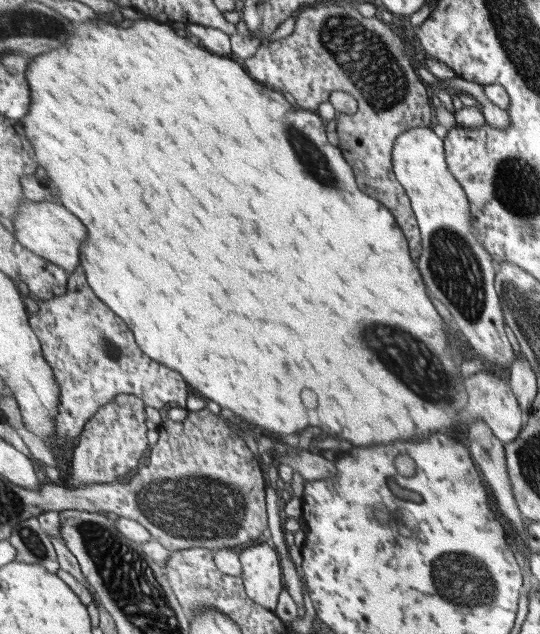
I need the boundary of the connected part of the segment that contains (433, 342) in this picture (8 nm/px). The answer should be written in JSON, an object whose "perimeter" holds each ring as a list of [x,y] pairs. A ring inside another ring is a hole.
{"perimeter":[[[100,16],[100,17],[99,17],[99,18],[96,18],[96,19],[94,19],[94,20],[92,20],[92,21],[89,21],[89,22],[75,22],[75,21],[72,21],[72,23],[73,23],[73,26],[74,26],[74,27],[75,27],[75,34],[74,34],[74,35],[73,35],[73,36],[72,36],[72,37],[71,37],[71,38],[70,38],[70,39],[69,39],[69,40],[68,40],[68,41],[67,41],[67,42],[66,42],[66,43],[63,43],[63,44],[62,44],[62,45],[59,45],[59,46],[58,46],[58,47],[55,47],[55,48],[54,48],[54,49],[53,49],[53,50],[52,50],[52,51],[45,51],[45,52],[44,52],[44,53],[39,53],[39,54],[38,54],[38,55],[35,55],[35,54],[34,54],[34,56],[33,56],[33,59],[32,59],[32,60],[31,60],[31,63],[29,63],[29,68],[28,68],[28,70],[26,70],[26,74],[24,74],[24,75],[27,75],[27,77],[28,77],[28,81],[29,81],[29,86],[30,86],[30,87],[31,87],[31,93],[32,93],[32,104],[31,104],[31,109],[29,109],[29,113],[27,113],[27,116],[26,116],[26,117],[23,117],[23,119],[22,119],[22,122],[23,122],[23,125],[24,125],[24,131],[25,131],[25,132],[26,132],[26,137],[28,137],[28,139],[29,139],[29,140],[30,140],[30,141],[29,141],[29,142],[30,142],[30,143],[31,143],[31,147],[32,147],[32,149],[33,149],[33,150],[34,150],[34,151],[35,151],[35,154],[36,154],[36,155],[37,155],[37,159],[36,159],[36,161],[37,161],[37,162],[38,162],[38,163],[39,163],[39,167],[43,167],[43,168],[44,168],[44,169],[45,169],[45,170],[46,170],[46,171],[47,171],[47,174],[48,174],[48,175],[49,175],[49,186],[50,186],[50,189],[51,189],[51,194],[52,194],[52,195],[53,195],[53,196],[54,196],[54,197],[55,197],[55,198],[58,198],[58,199],[59,199],[59,200],[60,200],[60,204],[62,204],[62,205],[63,205],[63,206],[64,206],[64,207],[65,207],[65,208],[66,208],[66,209],[69,209],[69,210],[71,210],[71,212],[72,212],[72,213],[73,213],[73,214],[76,214],[76,217],[79,217],[79,218],[80,218],[80,219],[81,219],[81,221],[82,221],[82,222],[83,222],[83,224],[84,224],[84,225],[85,225],[85,226],[86,226],[86,227],[87,227],[87,229],[88,229],[88,231],[89,231],[89,237],[87,237],[87,239],[84,239],[84,243],[83,243],[83,244],[81,244],[81,266],[82,266],[82,268],[84,268],[84,272],[85,272],[85,274],[86,274],[86,275],[87,275],[87,282],[88,282],[88,285],[91,285],[91,289],[92,289],[92,291],[94,291],[94,293],[95,293],[95,294],[96,294],[96,296],[98,296],[98,297],[99,297],[99,298],[100,298],[100,301],[103,301],[103,302],[104,302],[104,303],[105,303],[105,304],[106,304],[106,305],[107,305],[107,306],[108,306],[108,307],[109,307],[109,308],[110,308],[110,309],[111,309],[111,310],[112,310],[112,311],[113,311],[113,312],[114,312],[114,313],[115,313],[115,314],[116,314],[116,315],[118,315],[118,316],[119,316],[119,317],[120,317],[120,318],[122,318],[122,319],[123,319],[123,321],[124,321],[124,322],[126,322],[126,323],[127,323],[127,325],[128,325],[128,326],[129,326],[129,327],[130,327],[130,328],[131,328],[131,329],[132,329],[132,331],[133,331],[133,332],[132,332],[132,333],[133,333],[133,334],[134,334],[134,337],[135,337],[135,342],[136,342],[136,343],[138,343],[138,347],[139,347],[139,349],[140,349],[140,350],[142,350],[142,351],[143,351],[143,353],[144,353],[144,354],[146,354],[146,355],[147,355],[147,356],[148,356],[148,357],[151,357],[151,358],[154,358],[154,359],[155,359],[155,360],[156,360],[156,361],[158,361],[158,362],[160,362],[160,363],[161,363],[161,364],[162,364],[162,365],[166,365],[166,366],[168,366],[168,367],[169,367],[169,368],[170,368],[170,369],[174,369],[174,370],[176,370],[176,371],[177,371],[177,372],[178,372],[178,373],[181,373],[181,376],[182,376],[182,377],[183,377],[183,378],[184,378],[184,381],[185,381],[185,382],[187,382],[187,383],[188,383],[188,385],[191,385],[191,386],[192,386],[192,387],[194,387],[194,389],[196,389],[196,391],[198,391],[198,393],[200,393],[200,395],[203,395],[203,396],[202,396],[202,397],[203,397],[203,398],[204,398],[204,399],[206,399],[206,400],[212,400],[212,401],[215,401],[215,402],[216,402],[216,403],[218,403],[218,405],[219,405],[219,406],[220,406],[220,408],[222,408],[222,409],[223,409],[223,408],[224,408],[224,409],[229,409],[229,410],[230,410],[230,411],[232,411],[232,412],[234,412],[234,415],[236,415],[236,416],[238,416],[238,417],[240,417],[240,418],[242,418],[242,419],[243,419],[243,420],[244,420],[244,421],[247,421],[247,422],[251,422],[251,423],[253,423],[253,424],[254,424],[254,425],[256,425],[256,427],[260,427],[260,429],[266,429],[266,431],[270,431],[270,433],[276,433],[276,435],[279,435],[279,436],[280,436],[280,435],[281,435],[281,436],[284,436],[284,437],[287,437],[287,438],[289,438],[289,439],[291,439],[291,435],[292,435],[292,434],[293,434],[293,433],[296,433],[296,431],[302,431],[302,429],[306,429],[306,427],[308,427],[308,425],[314,425],[314,426],[316,426],[316,427],[322,427],[322,429],[324,429],[324,433],[322,433],[322,434],[323,434],[323,435],[327,435],[327,436],[329,436],[329,437],[334,437],[334,439],[344,439],[344,441],[349,441],[349,442],[350,442],[350,443],[351,443],[351,445],[353,445],[353,446],[356,446],[356,447],[360,447],[360,446],[362,446],[362,447],[368,447],[368,445],[372,445],[372,443],[382,443],[382,441],[384,441],[384,445],[386,445],[386,443],[392,443],[392,444],[394,444],[394,443],[395,443],[395,442],[398,442],[398,441],[400,441],[400,443],[404,443],[404,441],[406,441],[406,442],[410,442],[410,441],[412,441],[412,439],[422,439],[422,437],[428,437],[428,436],[429,436],[429,435],[433,435],[433,433],[435,433],[435,432],[436,432],[436,431],[440,431],[440,432],[444,432],[444,433],[446,433],[446,434],[450,434],[450,435],[455,435],[455,433],[454,433],[454,431],[456,431],[456,429],[458,429],[458,427],[460,427],[460,424],[461,424],[461,422],[460,422],[460,419],[459,419],[459,418],[458,418],[458,413],[460,413],[460,412],[461,412],[461,411],[462,411],[462,410],[464,410],[464,408],[466,408],[466,406],[468,406],[468,402],[469,402],[469,393],[468,393],[468,389],[467,389],[467,387],[466,387],[466,386],[465,386],[465,383],[464,383],[464,379],[462,379],[462,375],[460,375],[460,369],[458,369],[458,361],[456,361],[456,351],[454,351],[454,347],[452,347],[452,331],[450,331],[450,329],[448,329],[448,327],[446,327],[446,323],[444,323],[444,319],[442,319],[442,317],[440,317],[440,315],[438,315],[438,311],[436,311],[436,307],[434,307],[434,305],[432,305],[432,301],[430,301],[430,297],[428,297],[428,291],[426,291],[426,285],[424,285],[424,281],[422,281],[422,275],[420,275],[420,273],[418,273],[418,267],[416,267],[416,263],[414,263],[414,261],[412,261],[412,257],[410,257],[410,251],[411,251],[411,249],[410,249],[410,248],[409,248],[409,241],[408,241],[408,240],[407,240],[407,237],[406,237],[406,236],[405,236],[405,233],[404,233],[404,232],[403,232],[403,229],[402,229],[402,228],[401,228],[401,227],[400,227],[400,225],[398,225],[398,224],[397,224],[397,221],[396,221],[396,217],[395,217],[395,215],[394,215],[394,214],[393,214],[393,213],[392,213],[392,212],[391,212],[391,211],[390,211],[390,210],[389,210],[389,209],[388,209],[388,208],[387,208],[387,206],[384,206],[384,205],[383,205],[383,204],[382,204],[382,203],[381,203],[381,202],[379,202],[379,201],[378,201],[378,200],[377,200],[377,199],[376,199],[376,198],[373,198],[373,197],[372,197],[372,196],[370,196],[370,195],[368,195],[368,194],[367,194],[367,193],[364,193],[364,192],[363,192],[363,190],[361,190],[361,189],[360,189],[360,188],[359,188],[359,184],[358,184],[358,181],[356,181],[356,177],[355,177],[355,170],[354,170],[354,166],[353,166],[353,165],[350,165],[350,164],[349,164],[349,160],[348,160],[348,158],[346,158],[346,157],[344,157],[344,153],[343,153],[343,150],[341,150],[341,149],[340,149],[340,148],[339,148],[339,147],[334,147],[334,145],[330,145],[330,143],[328,143],[328,141],[326,141],[326,129],[324,129],[324,121],[322,121],[322,118],[321,118],[321,117],[320,117],[320,116],[319,116],[319,114],[318,114],[318,113],[317,113],[317,112],[316,112],[316,111],[313,111],[313,112],[312,112],[312,113],[308,113],[308,111],[304,111],[304,108],[300,108],[300,109],[294,109],[294,111],[292,111],[292,105],[290,105],[290,103],[288,103],[288,101],[286,101],[286,99],[284,99],[284,97],[282,97],[282,95],[280,95],[280,93],[276,93],[276,91],[270,91],[270,89],[266,89],[266,87],[262,87],[262,85],[260,85],[260,83],[256,83],[256,80],[255,80],[255,78],[252,78],[252,77],[248,77],[248,75],[249,75],[249,74],[248,74],[248,73],[247,73],[247,71],[246,71],[246,70],[245,70],[245,69],[244,69],[244,68],[245,68],[245,67],[242,67],[242,65],[241,65],[241,64],[240,64],[240,65],[238,65],[238,63],[236,63],[236,61],[235,61],[235,60],[233,60],[233,59],[226,59],[226,56],[220,56],[220,55],[219,55],[219,54],[216,54],[216,55],[212,55],[212,52],[211,52],[211,51],[210,51],[210,50],[208,50],[208,49],[206,49],[206,48],[204,48],[204,47],[202,47],[202,46],[201,46],[201,45],[199,45],[199,46],[196,46],[196,45],[195,45],[195,44],[194,44],[194,43],[193,43],[193,42],[191,42],[191,41],[190,41],[190,40],[189,40],[189,39],[188,39],[188,38],[187,38],[187,37],[180,37],[180,36],[178,36],[178,35],[177,35],[177,34],[176,34],[176,33],[174,33],[174,31],[172,31],[172,29],[170,29],[170,27],[168,27],[168,23],[166,23],[166,24],[164,24],[164,23],[160,23],[160,22],[158,22],[158,21],[156,21],[156,20],[154,20],[154,19],[152,19],[152,18],[149,18],[149,17],[145,17],[145,18],[144,18],[144,19],[140,19],[140,20],[136,20],[136,21],[134,21],[134,24],[133,24],[133,25],[132,25],[132,26],[131,26],[131,27],[128,27],[128,28],[121,28],[121,27],[118,27],[118,26],[117,26],[117,25],[115,25],[115,24],[114,24],[114,23],[111,23],[111,22],[109,22],[109,21],[107,21],[107,20],[106,20],[106,19],[104,19],[104,18],[103,18],[103,17],[102,17],[102,16]],[[394,327],[398,327],[398,347],[396,347],[396,357],[394,357],[394,359],[396,359],[396,361],[382,361],[382,359],[384,359],[384,355],[380,355],[380,357],[378,357],[378,355],[376,355],[376,353],[382,353],[382,345],[386,345],[386,349],[392,349],[392,345],[394,345],[394,341],[392,341],[392,339],[394,339]],[[304,397],[306,397],[306,401],[308,401],[308,399],[312,399],[312,401],[314,401],[314,399],[316,399],[316,401],[318,401],[318,403],[316,403],[316,407],[314,407],[314,409],[308,409],[308,407],[306,407],[306,403],[304,403]]]}

